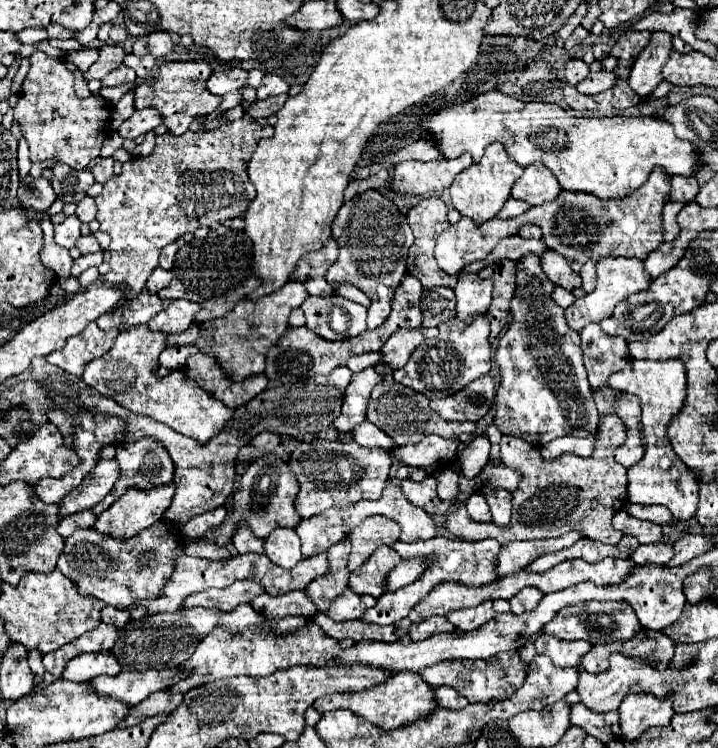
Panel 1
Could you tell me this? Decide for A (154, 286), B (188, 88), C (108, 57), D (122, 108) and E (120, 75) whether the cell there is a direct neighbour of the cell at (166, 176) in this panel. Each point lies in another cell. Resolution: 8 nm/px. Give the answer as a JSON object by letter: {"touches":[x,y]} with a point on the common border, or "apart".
{"A":{"touches":[149,275]},"B":{"touches":[178,134]},"C":"apart","D":"apart","E":"apart"}

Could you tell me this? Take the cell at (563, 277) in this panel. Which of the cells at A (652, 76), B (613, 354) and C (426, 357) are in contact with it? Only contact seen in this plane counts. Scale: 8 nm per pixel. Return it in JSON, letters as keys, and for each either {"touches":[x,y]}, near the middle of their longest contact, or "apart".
{"A":"apart","B":"apart","C":"apart"}

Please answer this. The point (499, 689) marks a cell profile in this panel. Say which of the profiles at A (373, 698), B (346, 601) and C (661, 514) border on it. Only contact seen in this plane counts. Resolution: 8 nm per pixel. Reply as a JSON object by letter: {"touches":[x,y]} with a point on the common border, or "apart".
{"A":{"touches":[424,680]},"B":"apart","C":"apart"}

